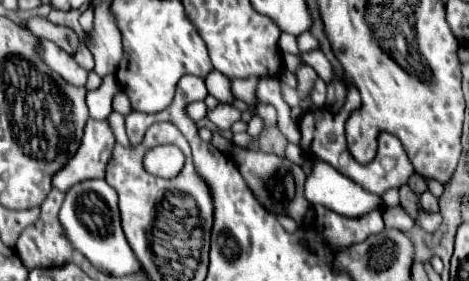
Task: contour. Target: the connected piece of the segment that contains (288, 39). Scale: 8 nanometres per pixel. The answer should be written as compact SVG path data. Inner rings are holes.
M283 33L281 39L279 39L279 47L283 53L291 53L291 55L301 55L299 47L297 47L297 39L293 35L287 35Z

